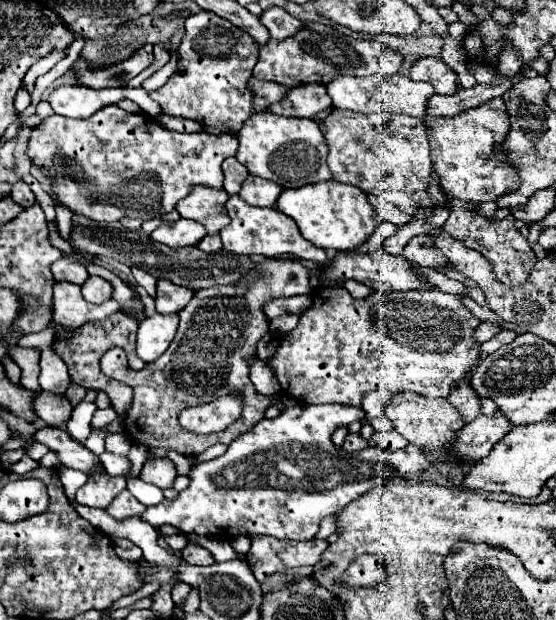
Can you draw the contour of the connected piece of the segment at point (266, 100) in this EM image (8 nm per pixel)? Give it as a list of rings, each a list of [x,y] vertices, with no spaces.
[[[250,80],[250,86],[254,86],[254,94],[258,94],[258,112],[266,110],[272,102],[278,102],[286,96],[286,86],[278,86],[276,82],[262,82],[262,80]]]

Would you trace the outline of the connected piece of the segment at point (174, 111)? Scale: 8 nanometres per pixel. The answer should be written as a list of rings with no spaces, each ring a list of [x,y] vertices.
[[[204,10],[188,16],[184,26],[186,26],[186,34],[178,48],[176,72],[168,78],[168,82],[162,88],[152,92],[150,98],[156,100],[162,112],[168,116],[190,118],[200,122],[202,126],[218,128],[220,132],[228,132],[228,134],[238,134],[242,124],[254,114],[254,94],[248,88],[248,80],[252,78],[252,68],[258,62],[258,42],[246,30]]]

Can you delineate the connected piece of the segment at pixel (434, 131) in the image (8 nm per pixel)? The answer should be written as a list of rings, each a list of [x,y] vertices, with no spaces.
[[[502,98],[488,100],[454,118],[428,118],[426,130],[432,148],[432,164],[440,174],[440,184],[446,194],[470,202],[490,202],[518,190],[520,174],[504,150],[504,140],[510,132],[510,116],[506,114]]]

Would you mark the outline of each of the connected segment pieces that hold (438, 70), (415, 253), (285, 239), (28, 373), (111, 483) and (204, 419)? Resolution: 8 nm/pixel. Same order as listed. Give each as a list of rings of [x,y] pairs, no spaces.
[[[418,58],[410,66],[410,80],[430,82],[438,94],[454,94],[458,76],[442,62],[442,58]]]
[[[428,234],[416,236],[412,242],[408,242],[404,248],[404,256],[410,262],[416,262],[416,264],[428,266],[428,268],[438,268],[448,262],[448,258],[434,246],[434,238]]]
[[[232,194],[226,202],[226,212],[230,216],[230,224],[220,230],[220,238],[226,252],[244,254],[244,256],[262,254],[266,258],[280,256],[280,254],[294,254],[302,260],[312,260],[312,262],[326,262],[328,258],[328,252],[306,242],[306,238],[302,238],[302,234],[298,232],[296,222],[286,214],[278,212],[278,208],[250,206],[240,198],[240,194]]]
[[[10,347],[12,360],[21,368],[20,382],[26,388],[40,390],[38,382],[40,372],[40,350],[34,348]]]
[[[104,474],[88,478],[88,482],[76,492],[76,500],[86,506],[106,508],[120,492],[122,492],[122,478],[112,478]]]
[[[232,392],[214,402],[184,408],[178,414],[180,424],[196,434],[214,434],[226,430],[242,416],[242,394]]]

